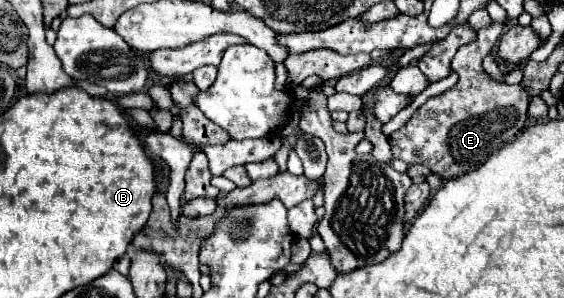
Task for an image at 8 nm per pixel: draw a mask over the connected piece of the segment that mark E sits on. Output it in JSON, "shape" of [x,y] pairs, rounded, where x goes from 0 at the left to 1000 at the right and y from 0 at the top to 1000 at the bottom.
{"shape":[[[872,81],[869,94],[858,94],[844,114],[844,141],[812,161],[809,188],[801,195],[801,228],[816,255],[812,282],[787,315],[762,329],[734,376],[716,430],[691,456],[699,530],[716,537],[720,550],[755,550],[766,577],[780,584],[787,604],[798,604],[840,570],[851,557],[851,544],[887,503],[887,490],[908,477],[926,443],[936,403],[936,302],[929,302],[926,275],[876,275],[855,228],[855,201],[883,141],[890,94],[890,81]]]}

